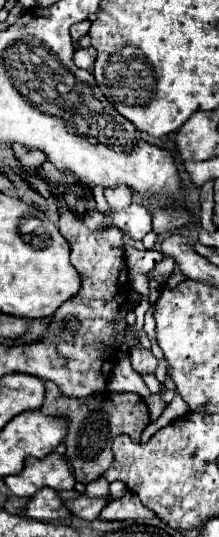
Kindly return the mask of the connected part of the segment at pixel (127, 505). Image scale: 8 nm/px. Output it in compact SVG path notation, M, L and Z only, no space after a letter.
M127 492L119 500L109 502L109 516L117 516L117 520L143 520L155 516L151 510L147 510L135 494Z

